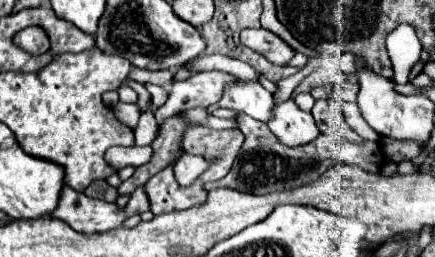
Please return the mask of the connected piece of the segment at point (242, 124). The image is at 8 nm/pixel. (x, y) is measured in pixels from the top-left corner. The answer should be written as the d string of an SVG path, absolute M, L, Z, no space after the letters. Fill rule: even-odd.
M318 98L314 104L314 120L320 130L318 138L312 140L310 144L298 146L298 148L286 148L282 142L276 140L276 136L270 132L266 124L260 120L254 120L252 116L246 116L242 112L236 114L236 124L238 130L244 134L244 144L234 160L232 170L220 178L218 182L212 182L206 188L232 188L240 192L250 192L250 194L270 194L270 192L282 192L286 188L298 188L302 184L308 184L310 180L318 180L322 172L328 172L334 164L346 162L346 164L358 164L366 172L380 172L380 166L384 162L384 152L378 142L370 142L360 138L344 120L342 112L330 104L326 98Z

